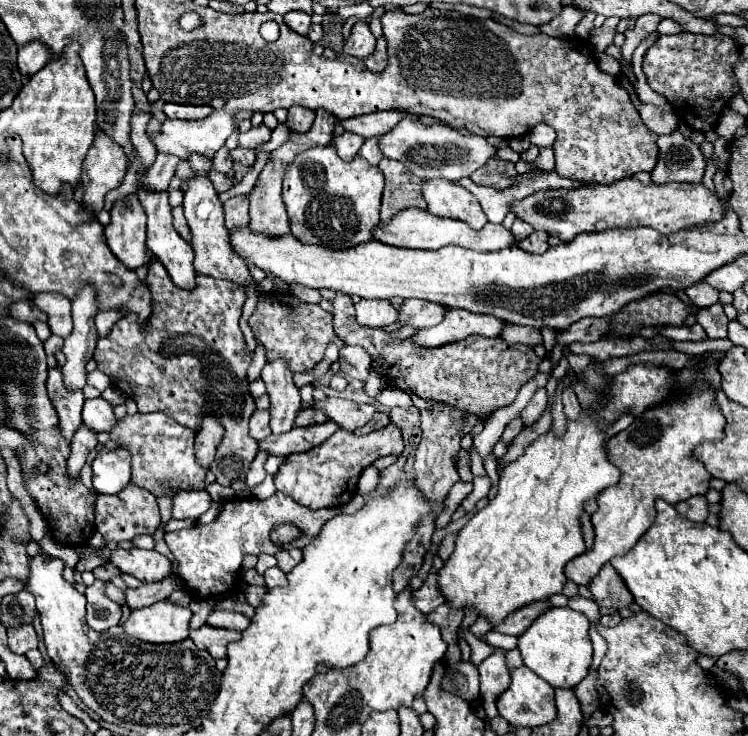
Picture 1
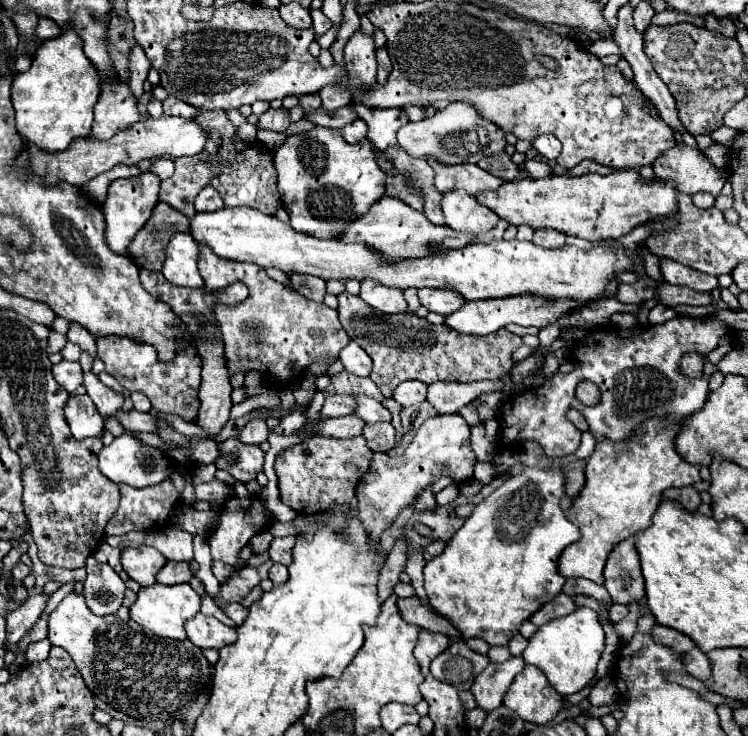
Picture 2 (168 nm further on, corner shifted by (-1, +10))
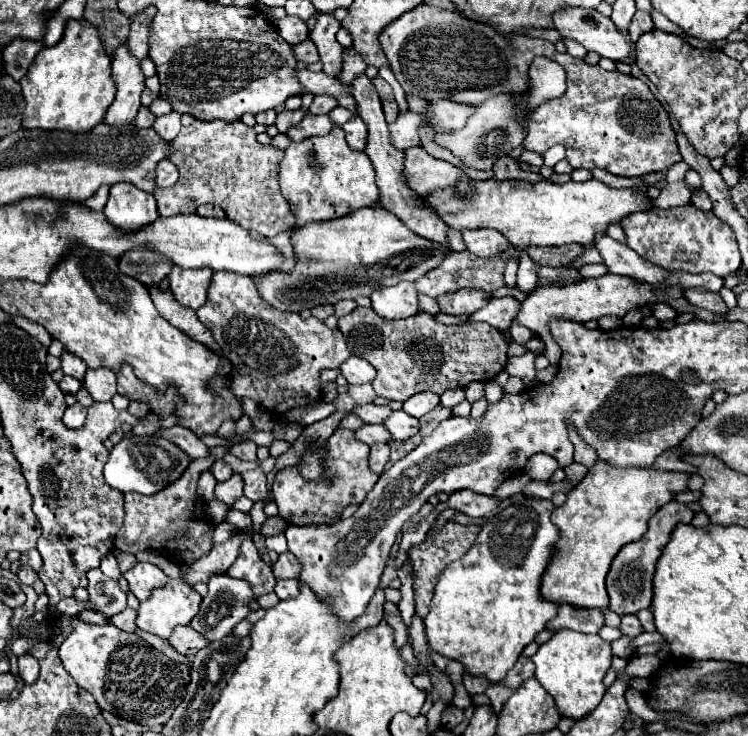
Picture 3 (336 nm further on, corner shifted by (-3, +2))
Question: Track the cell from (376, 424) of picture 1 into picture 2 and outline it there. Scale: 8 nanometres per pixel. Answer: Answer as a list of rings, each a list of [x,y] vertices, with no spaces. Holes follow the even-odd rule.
[[[367,422],[363,436],[373,452],[389,452],[395,442],[395,428],[391,422]]]

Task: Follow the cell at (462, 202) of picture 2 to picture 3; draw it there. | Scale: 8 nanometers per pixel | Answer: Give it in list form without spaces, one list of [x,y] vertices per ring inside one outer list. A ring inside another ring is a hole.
[[[495,230],[463,232],[463,240],[467,244],[467,250],[473,252],[475,256],[481,256],[481,258],[489,258],[489,256],[495,256],[495,254],[509,250],[507,238]]]

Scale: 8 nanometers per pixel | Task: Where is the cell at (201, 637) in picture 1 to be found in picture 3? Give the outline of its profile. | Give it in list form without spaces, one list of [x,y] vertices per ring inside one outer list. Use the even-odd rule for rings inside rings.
[[[179,626],[173,630],[173,634],[167,640],[171,644],[171,648],[175,648],[179,654],[183,656],[191,656],[197,654],[197,650],[209,646],[209,640],[205,640],[203,636],[199,636],[199,632],[195,632],[189,626]]]

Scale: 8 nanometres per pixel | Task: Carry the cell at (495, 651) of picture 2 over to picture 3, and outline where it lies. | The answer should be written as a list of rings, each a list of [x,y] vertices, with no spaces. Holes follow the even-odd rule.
[[[463,674],[463,684],[469,692],[469,696],[475,696],[475,694],[483,694],[485,688],[489,686],[489,682],[485,678],[473,678],[469,674]]]

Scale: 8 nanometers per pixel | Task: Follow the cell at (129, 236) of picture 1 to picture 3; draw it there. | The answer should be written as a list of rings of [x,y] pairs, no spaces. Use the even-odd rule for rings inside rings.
[[[115,184],[109,192],[105,216],[121,230],[137,230],[159,218],[155,196],[133,184]]]

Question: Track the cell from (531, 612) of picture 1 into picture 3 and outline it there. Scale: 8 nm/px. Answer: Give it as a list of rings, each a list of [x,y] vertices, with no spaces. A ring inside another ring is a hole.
[[[561,604],[557,610],[557,616],[547,624],[549,630],[563,630],[563,628],[571,628],[575,632],[585,632],[585,634],[595,634],[599,632],[599,628],[605,624],[603,618],[603,608],[595,610],[595,608],[571,608],[569,604]]]

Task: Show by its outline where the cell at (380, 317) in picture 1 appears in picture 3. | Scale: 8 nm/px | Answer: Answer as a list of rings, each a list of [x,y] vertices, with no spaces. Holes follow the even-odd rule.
[[[399,282],[395,286],[375,290],[371,294],[371,302],[373,310],[387,320],[409,318],[419,312],[417,290],[413,282]]]

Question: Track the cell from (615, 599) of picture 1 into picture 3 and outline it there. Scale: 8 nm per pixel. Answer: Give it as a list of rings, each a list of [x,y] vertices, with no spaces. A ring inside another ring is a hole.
[[[669,502],[649,520],[649,530],[645,536],[637,542],[631,542],[619,550],[615,556],[611,570],[607,574],[607,594],[609,594],[609,608],[623,616],[623,614],[637,614],[639,610],[645,610],[651,606],[653,600],[653,576],[655,576],[655,564],[663,552],[663,546],[669,542],[671,532],[677,524],[689,524],[693,518],[693,512],[679,502]]]

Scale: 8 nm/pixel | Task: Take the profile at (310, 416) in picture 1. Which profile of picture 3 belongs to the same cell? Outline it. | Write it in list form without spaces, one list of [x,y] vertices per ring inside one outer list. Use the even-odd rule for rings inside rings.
[[[363,404],[359,408],[353,410],[361,420],[365,420],[367,424],[381,424],[383,420],[389,418],[389,414],[393,412],[389,406],[375,406],[375,404]]]

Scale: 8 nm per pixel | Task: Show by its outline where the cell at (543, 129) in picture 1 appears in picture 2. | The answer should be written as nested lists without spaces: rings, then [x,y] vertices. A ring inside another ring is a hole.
[[[541,134],[533,138],[533,146],[545,160],[555,160],[561,152],[561,142],[553,134]]]

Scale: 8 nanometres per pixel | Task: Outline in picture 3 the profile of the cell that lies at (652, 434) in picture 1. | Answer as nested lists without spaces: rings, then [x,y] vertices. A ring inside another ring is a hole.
[[[597,460],[597,464],[587,472],[587,476],[567,494],[567,502],[551,512],[551,522],[559,528],[559,542],[555,544],[551,564],[547,564],[539,592],[543,600],[555,604],[571,604],[575,608],[605,608],[609,596],[605,592],[605,576],[615,554],[629,542],[639,540],[647,532],[649,518],[675,494],[687,490],[689,474],[679,472],[655,472],[653,468],[615,468],[607,462]]]

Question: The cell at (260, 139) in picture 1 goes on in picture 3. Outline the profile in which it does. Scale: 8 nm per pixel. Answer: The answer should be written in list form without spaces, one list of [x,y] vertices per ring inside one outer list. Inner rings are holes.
[[[285,108],[283,112],[279,112],[279,114],[277,114],[275,126],[279,128],[279,132],[287,132],[287,128],[295,126],[297,122],[301,122],[301,120],[303,120],[303,116],[305,116],[303,108],[299,108],[299,110],[287,110],[287,108]]]

